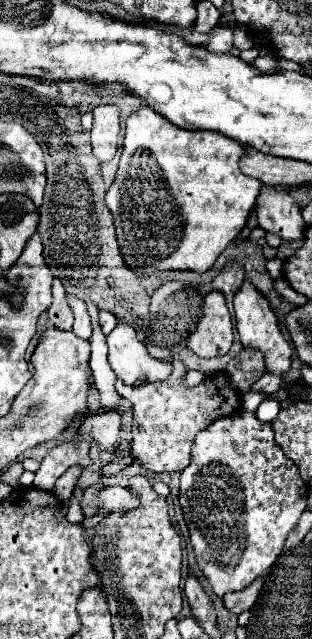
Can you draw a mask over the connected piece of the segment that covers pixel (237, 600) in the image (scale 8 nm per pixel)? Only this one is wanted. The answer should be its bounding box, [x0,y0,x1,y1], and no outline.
[223,576,265,614]

